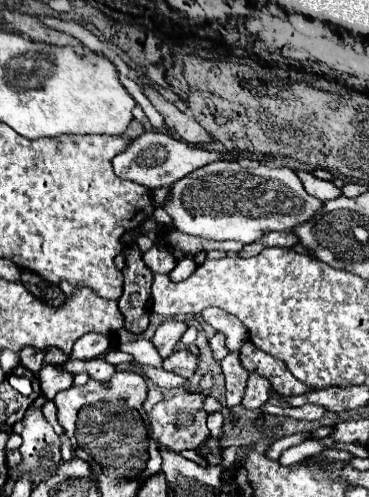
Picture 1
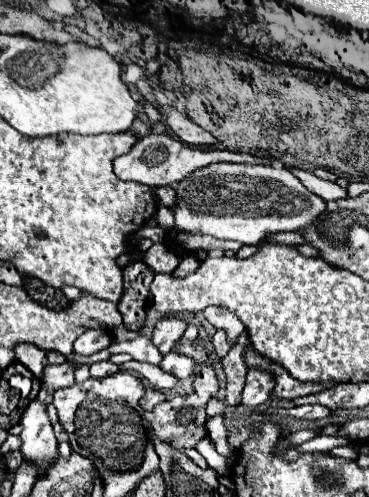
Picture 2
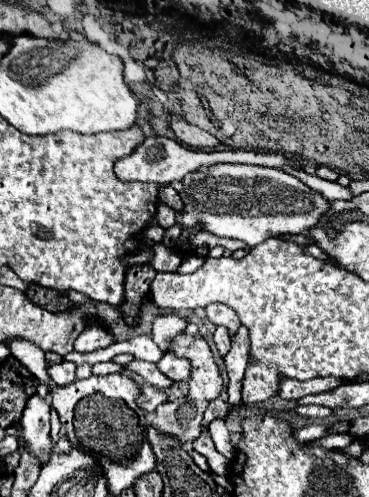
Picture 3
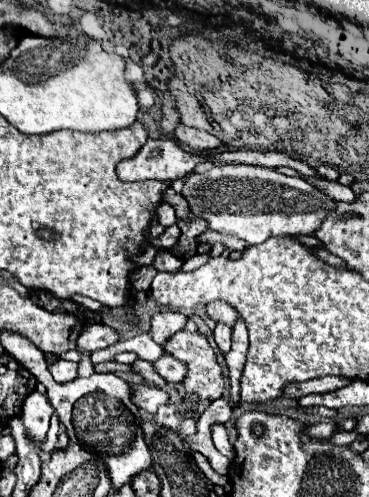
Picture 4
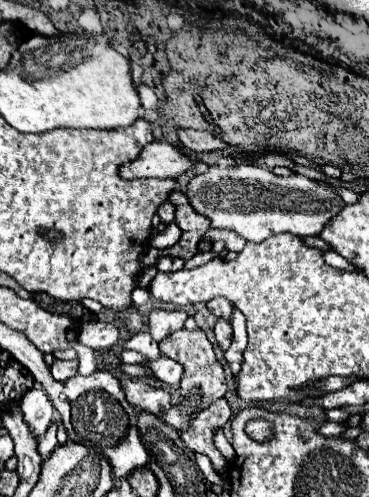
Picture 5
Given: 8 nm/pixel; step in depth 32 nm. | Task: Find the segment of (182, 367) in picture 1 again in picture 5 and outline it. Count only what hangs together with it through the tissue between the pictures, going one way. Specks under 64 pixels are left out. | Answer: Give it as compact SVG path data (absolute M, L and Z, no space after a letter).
M160 356L160 358L152 360L152 362L148 362L148 366L150 366L152 374L154 374L160 382L164 382L164 384L178 384L178 382L180 382L182 368L180 368L178 362L168 360L166 356Z

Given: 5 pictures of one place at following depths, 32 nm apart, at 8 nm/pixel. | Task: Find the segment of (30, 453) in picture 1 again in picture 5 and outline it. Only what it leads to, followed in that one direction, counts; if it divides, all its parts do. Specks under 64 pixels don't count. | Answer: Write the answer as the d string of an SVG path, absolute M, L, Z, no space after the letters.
M34 388L26 390L20 400L20 406L32 432L36 432L36 436L44 436L44 430L48 430L54 416L54 406L46 396L46 392Z

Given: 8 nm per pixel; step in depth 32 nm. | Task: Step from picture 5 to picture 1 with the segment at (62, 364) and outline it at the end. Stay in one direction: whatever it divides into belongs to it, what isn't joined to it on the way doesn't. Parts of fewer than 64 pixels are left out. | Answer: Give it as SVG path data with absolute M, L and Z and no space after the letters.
M44 366L38 374L40 378L40 386L42 386L42 394L52 400L52 396L64 388L72 386L72 374L68 370L64 370L64 366Z

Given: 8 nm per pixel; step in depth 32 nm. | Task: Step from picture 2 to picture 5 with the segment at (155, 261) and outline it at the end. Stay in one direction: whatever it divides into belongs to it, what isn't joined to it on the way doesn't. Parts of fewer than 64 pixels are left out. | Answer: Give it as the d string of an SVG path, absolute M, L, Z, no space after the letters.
M164 256L164 258L158 260L156 268L158 268L160 272L176 272L176 270L184 268L184 260L182 260L182 258L168 258L168 256Z

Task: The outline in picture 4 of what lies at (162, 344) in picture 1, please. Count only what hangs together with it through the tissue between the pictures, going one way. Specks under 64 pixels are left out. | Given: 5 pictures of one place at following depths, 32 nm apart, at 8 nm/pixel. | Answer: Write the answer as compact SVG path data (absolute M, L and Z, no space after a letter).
M156 312L152 316L150 336L154 338L154 342L162 346L164 340L168 340L168 336L172 336L174 332L182 330L184 324L186 324L186 314L182 312Z

